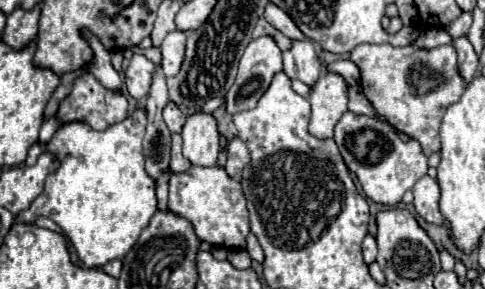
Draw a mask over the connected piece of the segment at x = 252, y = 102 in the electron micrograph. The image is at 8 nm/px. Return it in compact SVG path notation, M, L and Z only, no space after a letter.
M262 36L252 40L244 50L234 86L226 94L226 112L236 114L252 110L268 90L276 70L282 70L282 50L274 38Z

